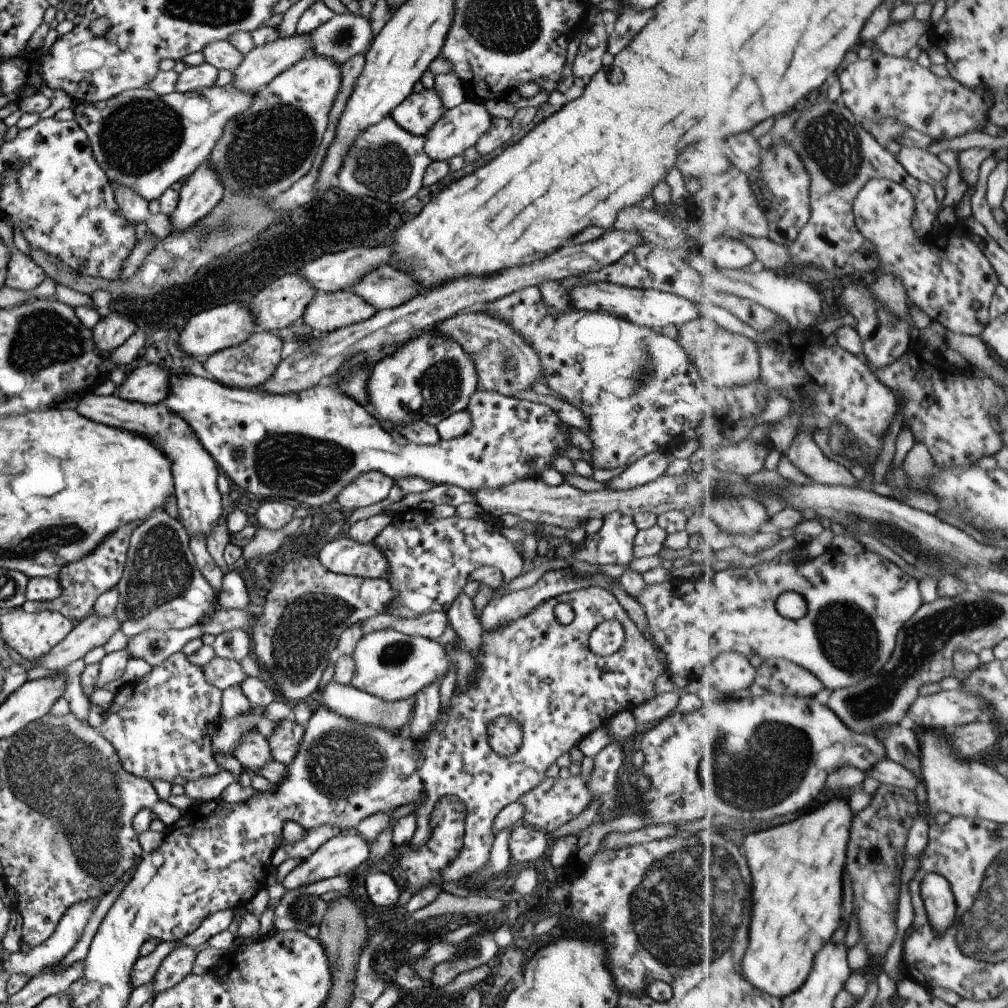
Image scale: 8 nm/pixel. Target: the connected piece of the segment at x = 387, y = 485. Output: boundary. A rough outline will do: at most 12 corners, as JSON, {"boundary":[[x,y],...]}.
{"boundary":[[370,470],[344,486],[333,503],[346,512],[382,502],[393,479]]}

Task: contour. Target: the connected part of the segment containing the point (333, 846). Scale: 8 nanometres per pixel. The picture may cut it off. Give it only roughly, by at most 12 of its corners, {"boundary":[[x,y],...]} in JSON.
{"boundary":[[355,831],[324,842],[286,874],[286,891],[348,875],[369,860]]}

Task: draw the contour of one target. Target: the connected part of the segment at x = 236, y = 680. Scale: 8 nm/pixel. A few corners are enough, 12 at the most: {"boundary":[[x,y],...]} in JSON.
{"boundary":[[214,656],[202,666],[221,691],[240,686],[246,672],[236,660]]}

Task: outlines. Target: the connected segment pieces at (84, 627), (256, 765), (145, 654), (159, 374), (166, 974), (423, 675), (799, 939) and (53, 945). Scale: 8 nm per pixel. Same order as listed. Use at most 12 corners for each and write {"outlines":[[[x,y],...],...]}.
{"outlines":[[[93,612],[35,666],[54,671],[104,646],[120,622]],[[258,731],[242,738],[234,756],[253,774],[273,761],[267,738]],[[200,623],[182,630],[146,630],[129,638],[131,659],[153,667],[201,638]],[[159,364],[136,367],[116,395],[128,402],[158,404],[174,373]],[[175,948],[151,981],[154,997],[192,973],[199,948]],[[394,628],[358,640],[351,685],[410,700],[453,670],[450,648]],[[834,800],[746,840],[744,972],[782,999],[842,926],[856,815]],[[96,900],[68,908],[56,932],[30,952],[10,953],[8,976],[40,974],[76,946]]]}

